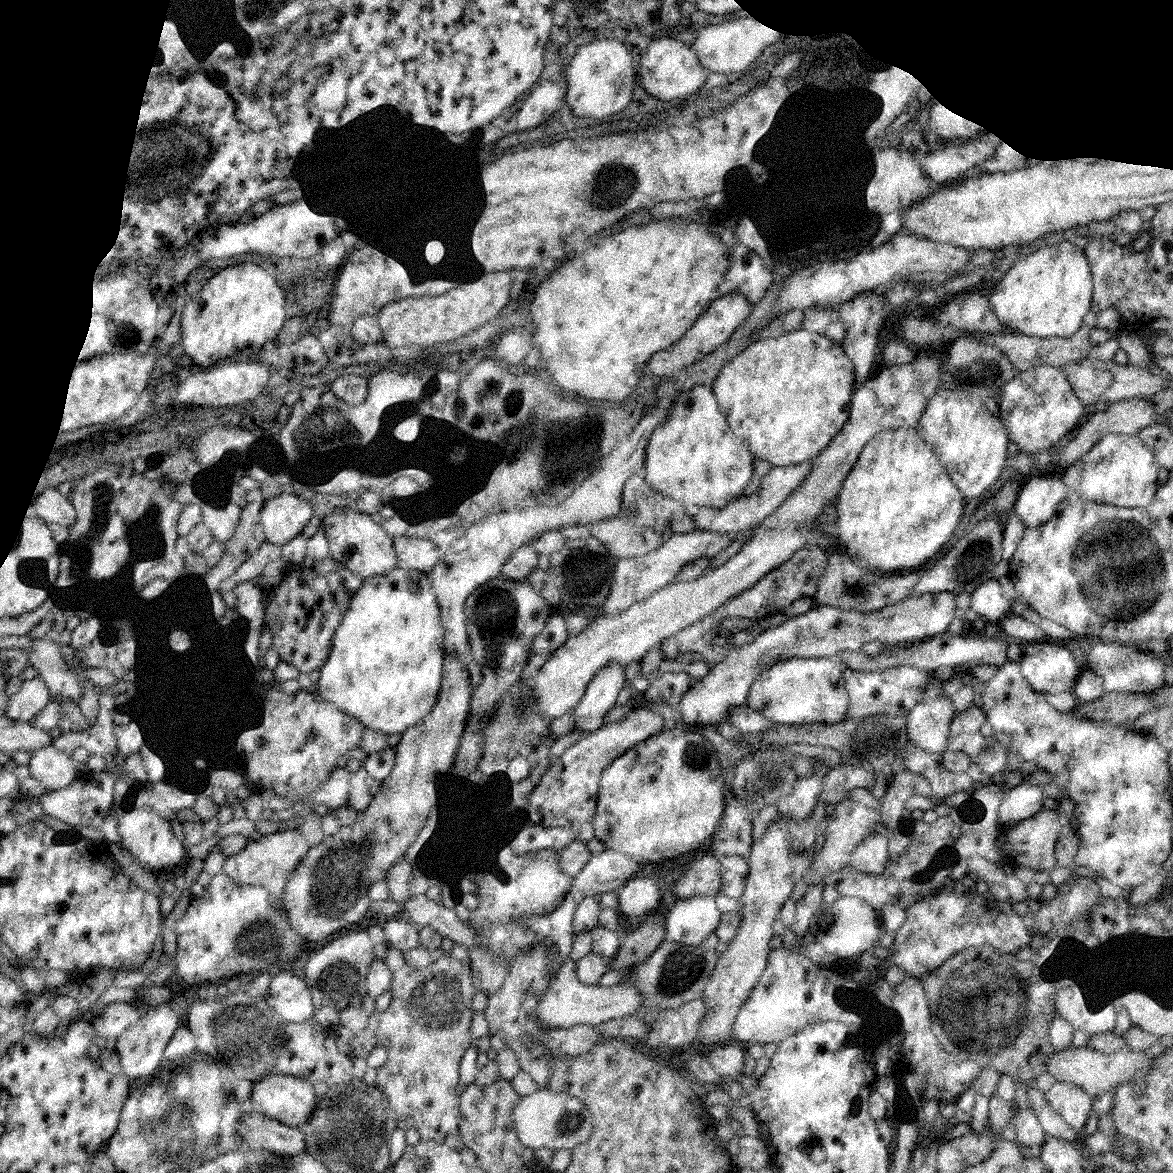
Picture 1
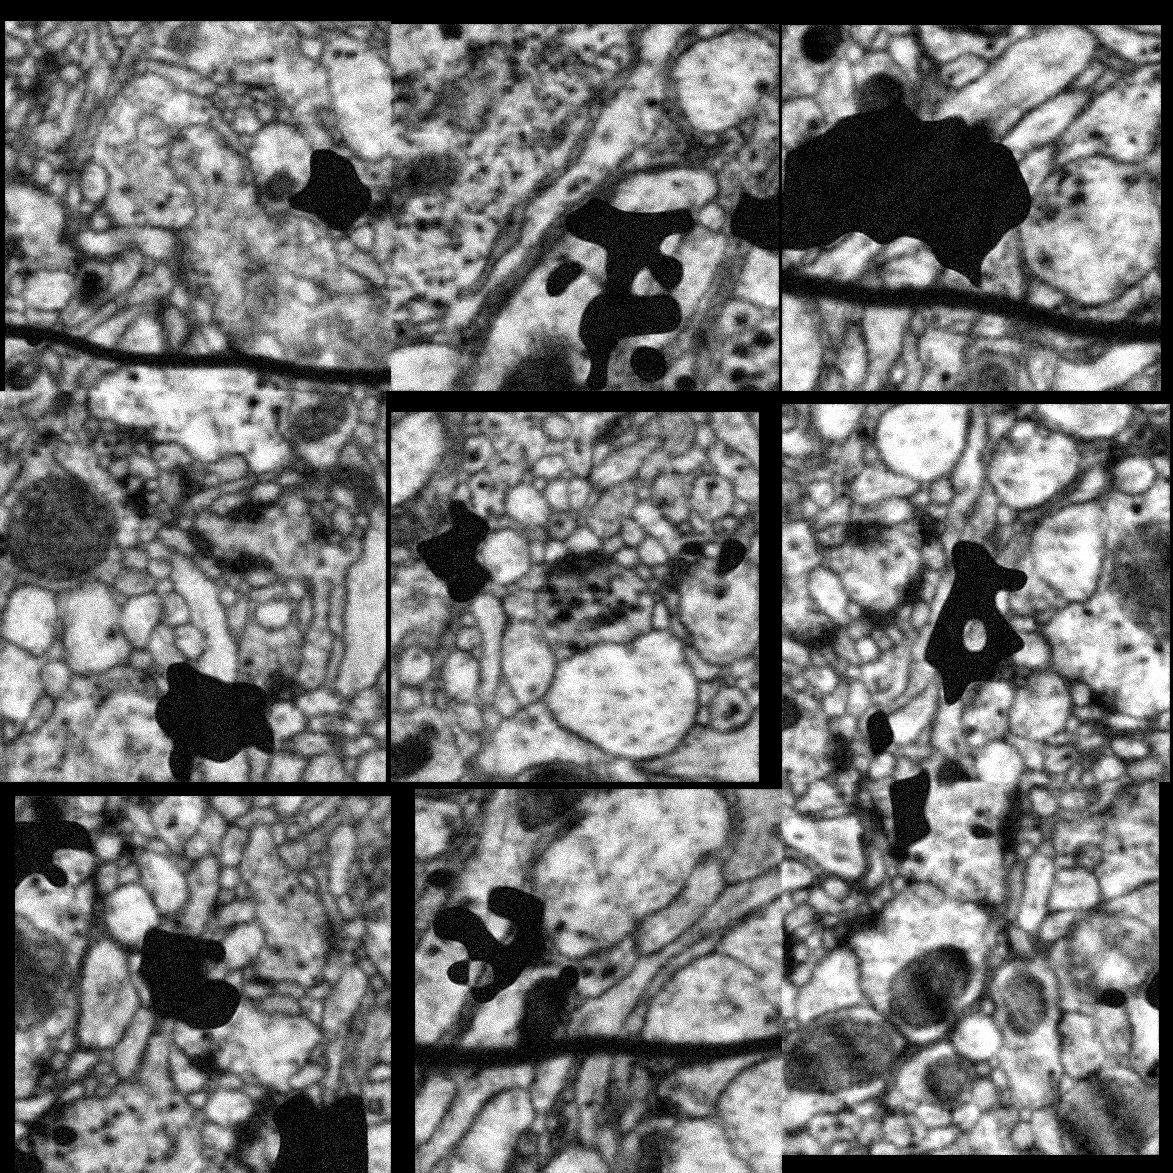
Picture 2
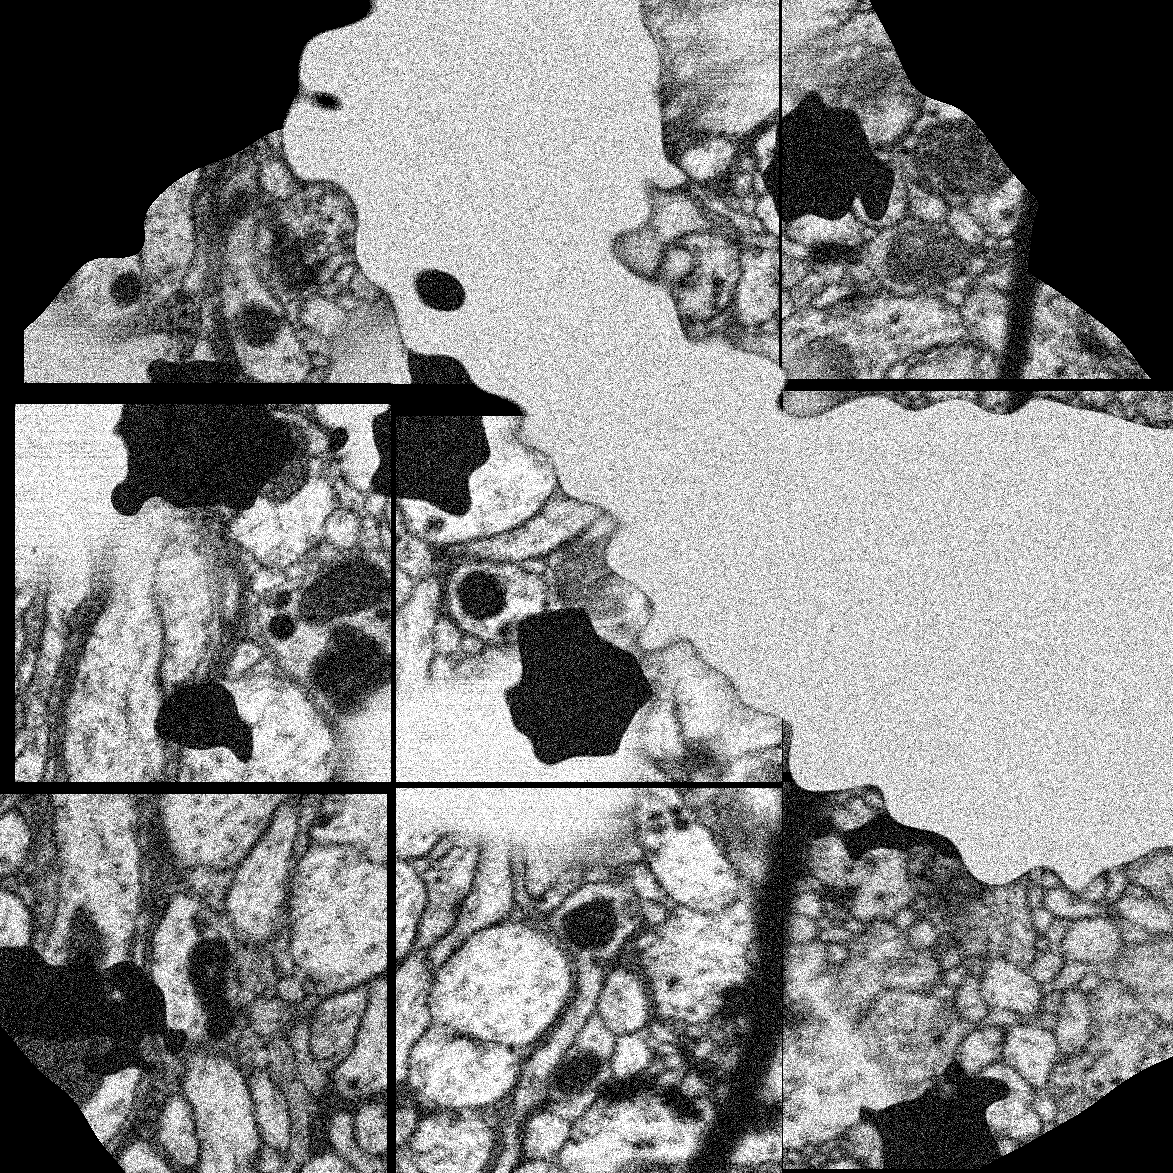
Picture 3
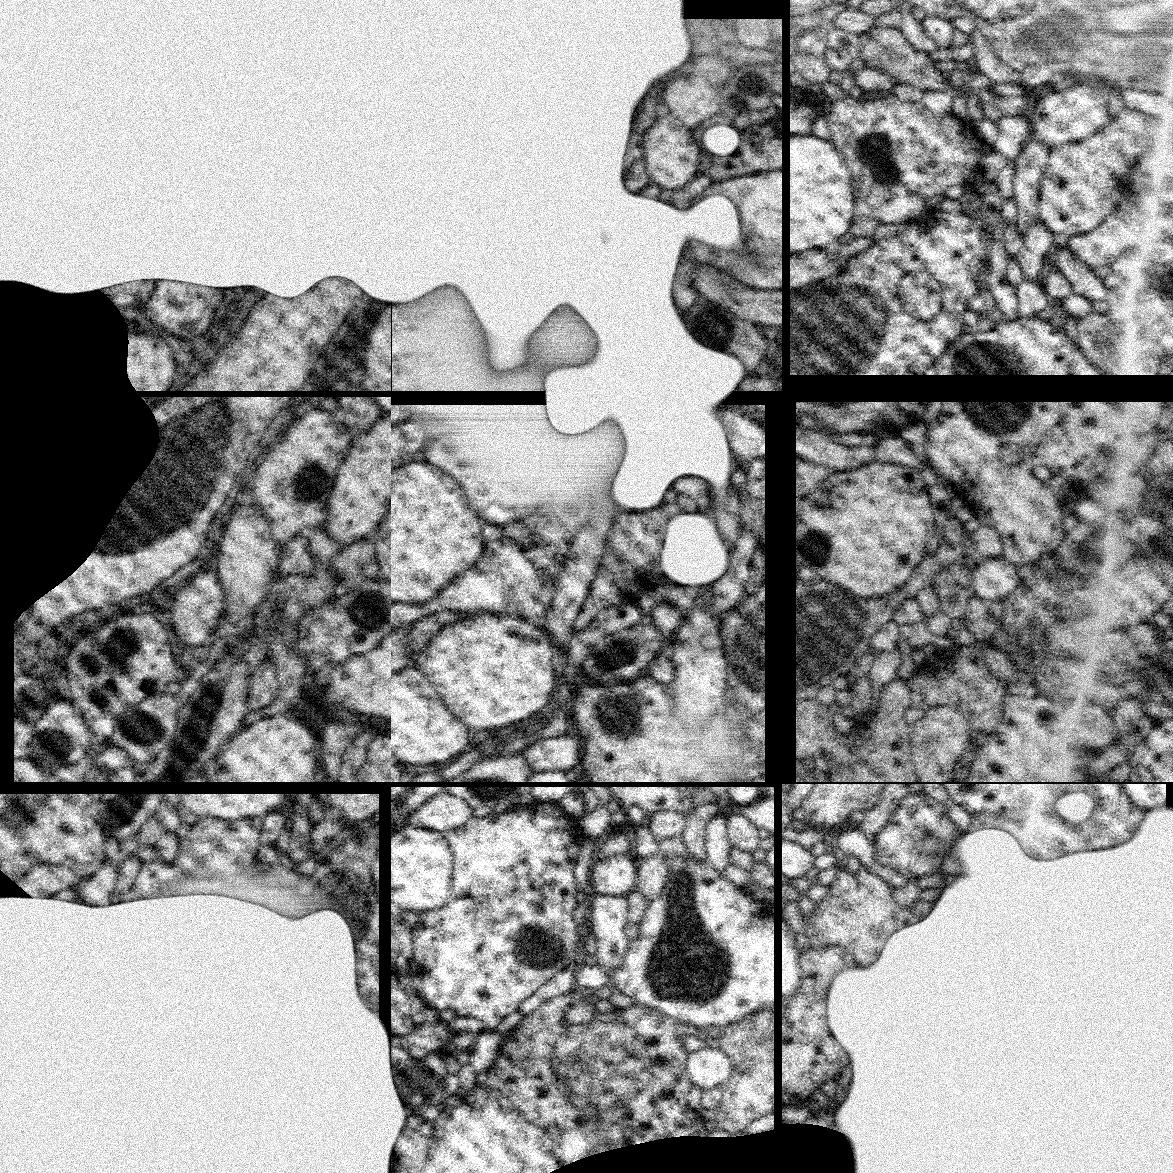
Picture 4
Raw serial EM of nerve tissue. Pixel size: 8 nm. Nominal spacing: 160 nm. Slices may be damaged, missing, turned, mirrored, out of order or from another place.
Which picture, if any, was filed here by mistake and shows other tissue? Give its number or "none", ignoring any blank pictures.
none

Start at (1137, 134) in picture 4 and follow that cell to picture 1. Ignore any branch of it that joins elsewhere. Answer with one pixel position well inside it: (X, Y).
(328, 892)

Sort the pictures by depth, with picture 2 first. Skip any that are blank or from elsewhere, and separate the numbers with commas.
2, 1, 3, 4

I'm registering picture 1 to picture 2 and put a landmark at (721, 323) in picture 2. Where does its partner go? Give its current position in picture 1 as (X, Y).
(470, 364)

